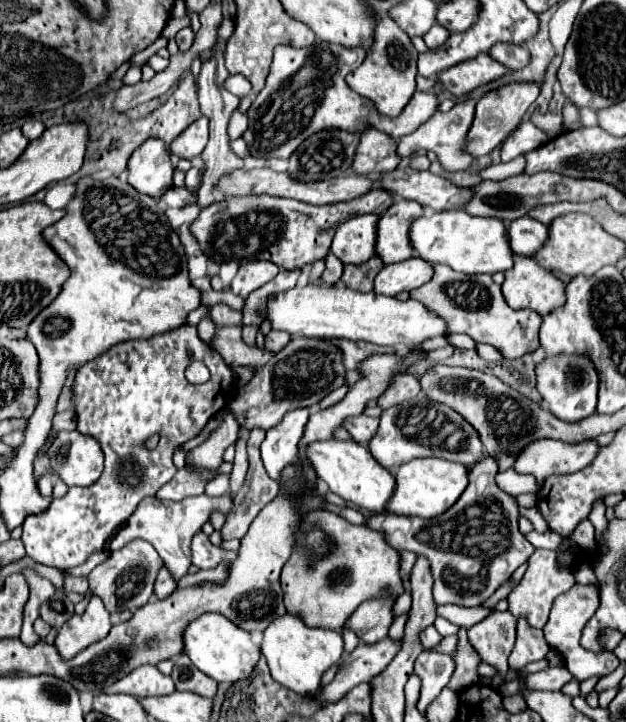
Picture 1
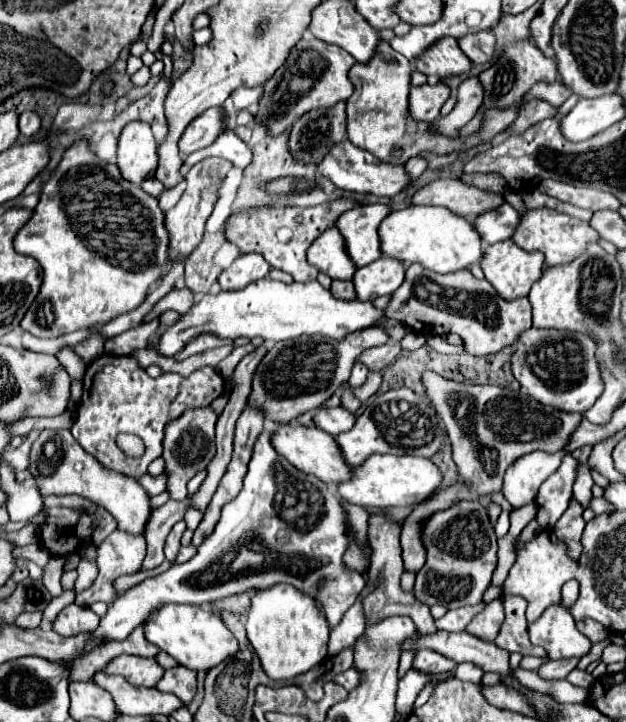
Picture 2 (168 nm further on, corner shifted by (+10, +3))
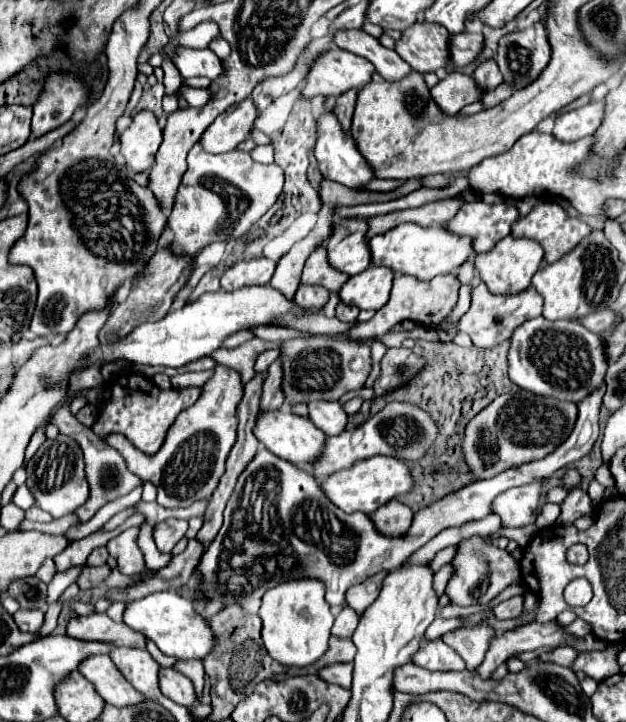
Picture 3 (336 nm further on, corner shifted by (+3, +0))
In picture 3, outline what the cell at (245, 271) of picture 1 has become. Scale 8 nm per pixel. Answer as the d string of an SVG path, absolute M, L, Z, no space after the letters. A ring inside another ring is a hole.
M264 257L240 261L240 263L234 263L230 269L226 269L226 273L220 279L220 285L226 291L234 291L246 285L268 285L274 275L274 269L276 269L276 263Z

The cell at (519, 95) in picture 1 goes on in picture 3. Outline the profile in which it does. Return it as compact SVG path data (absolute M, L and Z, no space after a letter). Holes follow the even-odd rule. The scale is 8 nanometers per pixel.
M542 23L530 29L508 33L498 43L496 63L508 85L526 87L548 67L550 45Z

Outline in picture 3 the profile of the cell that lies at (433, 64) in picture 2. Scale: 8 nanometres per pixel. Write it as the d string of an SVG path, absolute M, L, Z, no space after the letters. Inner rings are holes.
M418 21L416 25L412 25L410 29L406 29L402 33L402 39L396 43L396 53L418 73L426 75L438 69L446 69L450 63L448 57L448 39L450 33L442 27L442 25L426 25L422 21Z

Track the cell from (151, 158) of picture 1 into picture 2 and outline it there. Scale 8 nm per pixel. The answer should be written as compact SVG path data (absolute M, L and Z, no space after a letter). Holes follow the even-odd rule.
M135 120L121 130L117 166L121 176L133 184L141 184L157 170L157 142L149 124Z

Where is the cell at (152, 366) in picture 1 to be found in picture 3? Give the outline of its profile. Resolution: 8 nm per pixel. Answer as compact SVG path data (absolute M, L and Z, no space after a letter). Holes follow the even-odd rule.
M138 373L120 375L110 381L110 397L102 403L102 411L90 429L96 431L100 439L106 439L110 433L120 433L142 453L158 453L176 415L194 405L200 393L202 387L158 389L150 379Z

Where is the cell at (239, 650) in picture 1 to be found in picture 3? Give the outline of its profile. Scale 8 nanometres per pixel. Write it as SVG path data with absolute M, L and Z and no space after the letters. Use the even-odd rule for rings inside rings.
M174 591L152 593L144 599L132 601L126 607L124 623L128 627L132 627L134 631L142 633L144 637L152 639L162 653L176 657L180 661L204 659L208 653L212 653L212 649L216 647L216 641L218 641L210 623L206 623L206 619L194 611L194 603L190 599L180 597Z

